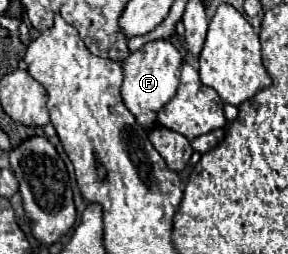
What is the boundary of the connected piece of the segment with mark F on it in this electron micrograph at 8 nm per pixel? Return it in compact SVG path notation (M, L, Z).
M153 40L147 42L141 50L131 52L131 56L123 62L123 86L121 86L121 98L127 106L127 110L135 116L137 124L143 126L143 130L151 130L157 122L157 112L173 98L179 86L179 72L181 66L181 54L177 48L167 40Z

